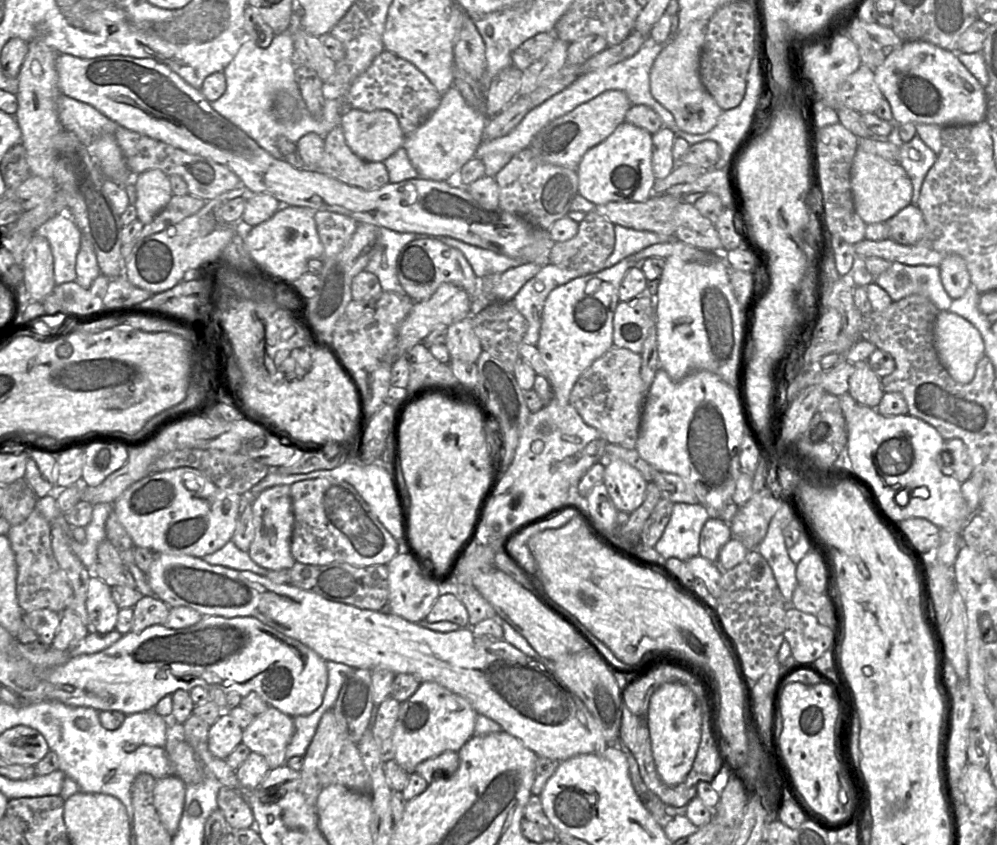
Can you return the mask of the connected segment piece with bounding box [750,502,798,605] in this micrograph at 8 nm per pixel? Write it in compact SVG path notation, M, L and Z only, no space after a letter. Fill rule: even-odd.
M783 502L780 509L775 513L775 515L771 519L764 540L759 545L757 545L755 549L750 549L757 550L757 552L760 553L767 560L768 564L770 565L773 571L775 580L777 582L777 586L785 602L788 602L789 605L792 605L793 593L796 586L798 585L798 581L796 578L797 564L795 564L789 556L788 549L785 545L783 531L792 520L793 517L790 508Z

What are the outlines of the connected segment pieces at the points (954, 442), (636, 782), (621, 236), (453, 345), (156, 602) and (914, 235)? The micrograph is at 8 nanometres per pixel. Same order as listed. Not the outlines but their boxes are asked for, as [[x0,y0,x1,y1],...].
[[938,438,974,483],[619,744,686,827],[599,225,675,271],[444,315,483,362],[131,596,170,633],[886,204,926,245]]

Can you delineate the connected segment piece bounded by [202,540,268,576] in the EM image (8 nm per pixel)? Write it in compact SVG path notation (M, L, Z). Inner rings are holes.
M231 540L223 547L202 557L207 563L220 565L235 570L247 570L255 574L266 576L268 570L257 565L247 551L240 550Z

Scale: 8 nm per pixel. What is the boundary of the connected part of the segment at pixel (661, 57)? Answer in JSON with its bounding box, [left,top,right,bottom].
[650,19,723,134]

